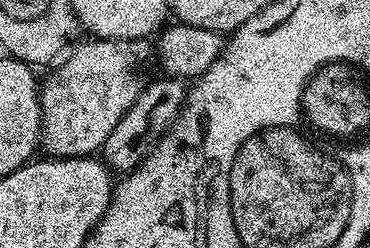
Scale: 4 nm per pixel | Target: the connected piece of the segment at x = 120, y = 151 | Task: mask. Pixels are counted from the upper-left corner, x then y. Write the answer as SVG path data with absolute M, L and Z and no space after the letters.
M178 78L161 79L151 79L150 83L143 87L136 102L128 110L128 114L124 114L120 122L116 122L112 134L108 134L108 138L102 144L101 159L115 173L129 174L141 166L151 150L158 145L158 141L170 131L170 125L177 120L178 113L182 111L182 105L185 104L188 93L187 85L182 85L185 83Z

